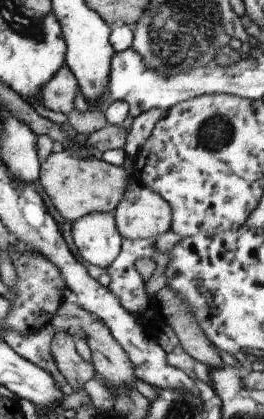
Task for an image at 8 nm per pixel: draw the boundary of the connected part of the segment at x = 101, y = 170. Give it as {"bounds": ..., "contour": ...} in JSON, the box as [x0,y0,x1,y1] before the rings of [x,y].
{"bounds":[38,149,129,222],"contour":[[[63,149],[60,152],[49,153],[49,156],[40,163],[38,180],[53,208],[65,220],[75,222],[89,212],[113,211],[119,200],[123,198],[129,178],[125,176],[125,170],[120,166],[111,165],[94,156],[76,157],[67,149]]]}

